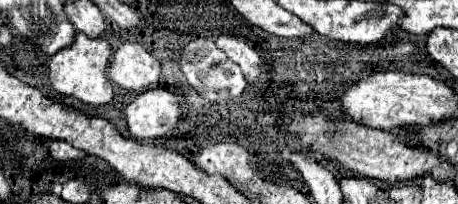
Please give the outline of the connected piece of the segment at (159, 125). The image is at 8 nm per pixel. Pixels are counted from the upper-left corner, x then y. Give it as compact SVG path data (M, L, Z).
M150 89L140 93L126 107L130 135L136 139L156 139L172 133L180 123L182 111L178 95L168 89Z

